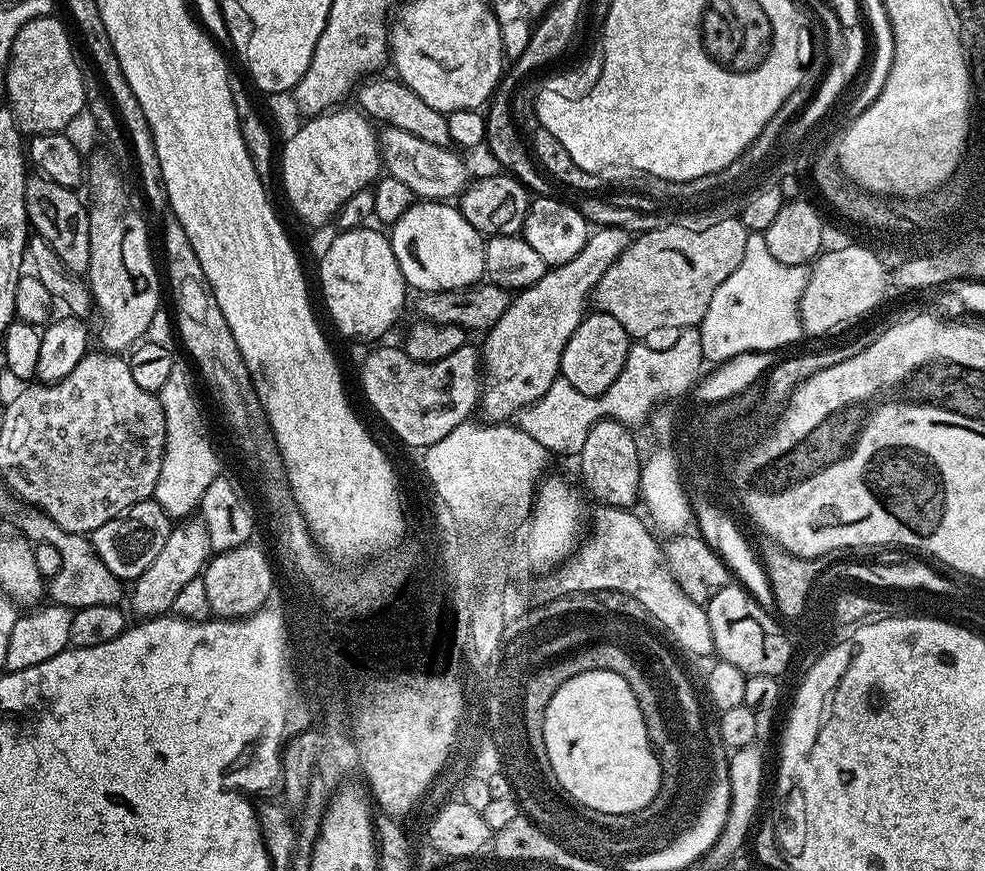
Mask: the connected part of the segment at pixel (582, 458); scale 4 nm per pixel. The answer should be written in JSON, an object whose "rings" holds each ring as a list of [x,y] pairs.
{"rings":[[[603,419],[594,422],[583,443],[578,461],[580,472],[588,483],[588,488],[608,508],[633,507],[632,503],[641,499],[640,469],[642,467],[642,452],[632,437],[633,429],[620,421]]]}

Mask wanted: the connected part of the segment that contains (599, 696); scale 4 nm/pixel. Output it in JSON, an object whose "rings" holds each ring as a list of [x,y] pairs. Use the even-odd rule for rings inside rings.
{"rings":[[[610,670],[578,674],[554,690],[554,698],[550,698],[550,706],[546,706],[544,715],[544,741],[558,782],[581,809],[602,814],[641,812],[658,794],[662,779],[660,757],[648,741],[644,715],[638,710],[638,698],[634,698],[630,682]]]}

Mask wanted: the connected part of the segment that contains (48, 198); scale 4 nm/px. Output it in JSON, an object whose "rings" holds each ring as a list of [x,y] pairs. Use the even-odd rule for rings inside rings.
{"rings":[[[41,174],[29,175],[26,182],[26,214],[31,231],[46,238],[56,257],[73,274],[87,273],[90,266],[90,218],[88,208],[71,188]]]}

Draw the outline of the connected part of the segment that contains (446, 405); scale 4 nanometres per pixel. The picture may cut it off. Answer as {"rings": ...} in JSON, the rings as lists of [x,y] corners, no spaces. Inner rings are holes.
{"rings":[[[465,342],[454,354],[438,358],[438,362],[418,362],[404,352],[403,347],[376,348],[364,360],[360,368],[360,388],[368,404],[384,419],[384,424],[404,444],[423,450],[446,438],[450,430],[460,424],[469,423],[471,412],[477,411],[482,391],[482,356]]]}

